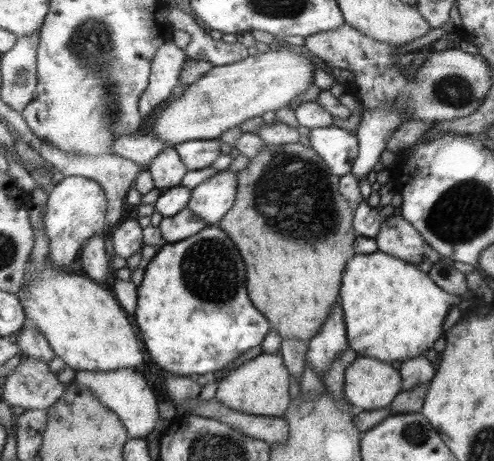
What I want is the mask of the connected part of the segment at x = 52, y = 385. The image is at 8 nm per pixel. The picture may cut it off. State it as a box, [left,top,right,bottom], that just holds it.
[2,356,64,410]

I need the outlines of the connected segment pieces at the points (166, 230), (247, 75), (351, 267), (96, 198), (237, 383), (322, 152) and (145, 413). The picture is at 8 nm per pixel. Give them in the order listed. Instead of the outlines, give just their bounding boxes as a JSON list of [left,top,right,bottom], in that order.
[[157,207,207,243],[141,47,314,148],[340,252,466,363],[43,176,108,271],[215,353,291,417],[308,128,359,178],[73,368,158,438]]

